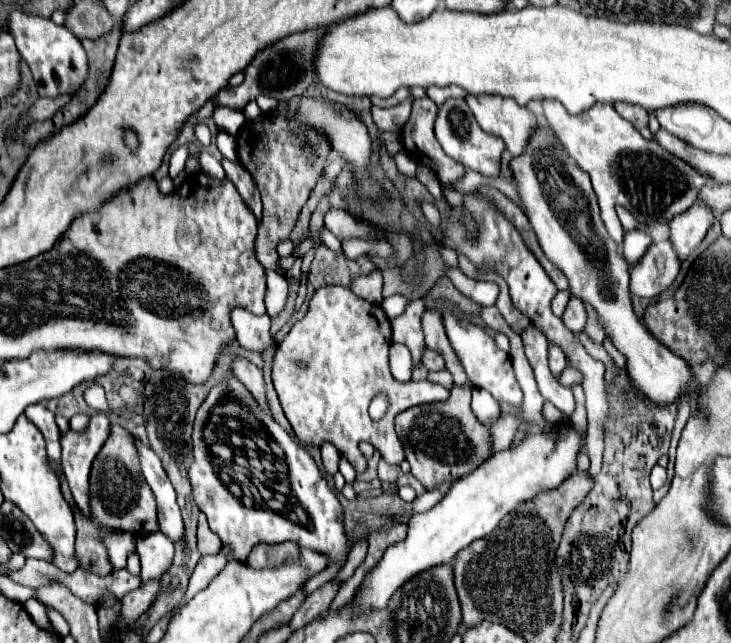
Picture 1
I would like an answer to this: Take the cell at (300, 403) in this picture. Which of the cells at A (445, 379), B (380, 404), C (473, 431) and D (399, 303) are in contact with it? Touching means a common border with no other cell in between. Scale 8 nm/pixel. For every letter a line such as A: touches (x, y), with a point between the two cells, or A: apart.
A: touches (439, 383)
B: touches (385, 410)
C: touches (408, 409)
D: touches (383, 312)

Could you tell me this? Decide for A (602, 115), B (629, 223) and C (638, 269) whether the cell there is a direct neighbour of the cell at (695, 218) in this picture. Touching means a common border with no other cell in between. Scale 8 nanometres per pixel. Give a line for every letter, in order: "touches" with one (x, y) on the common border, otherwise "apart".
A: touches (683, 212)
B: apart
C: touches (675, 251)

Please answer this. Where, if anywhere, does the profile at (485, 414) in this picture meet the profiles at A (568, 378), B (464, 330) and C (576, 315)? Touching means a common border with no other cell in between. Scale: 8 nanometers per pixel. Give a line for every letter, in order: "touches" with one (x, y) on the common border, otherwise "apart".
A: apart
B: touches (488, 394)
C: apart

